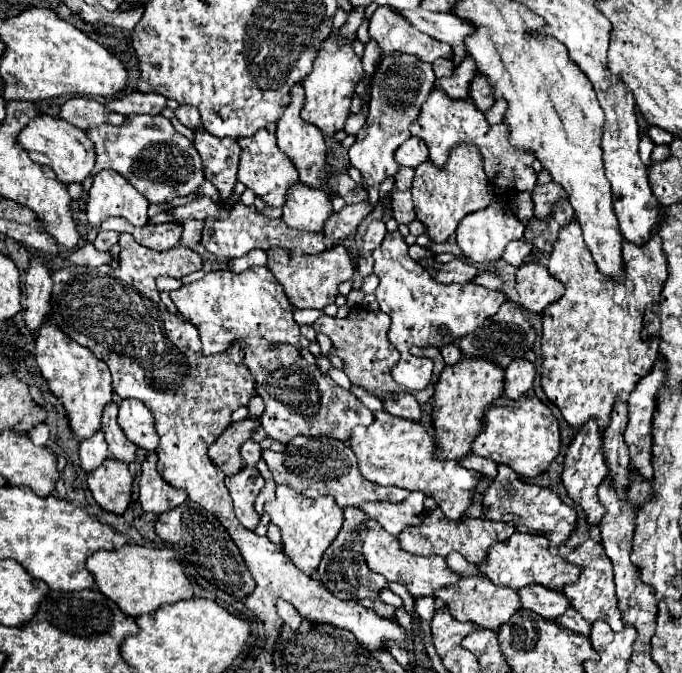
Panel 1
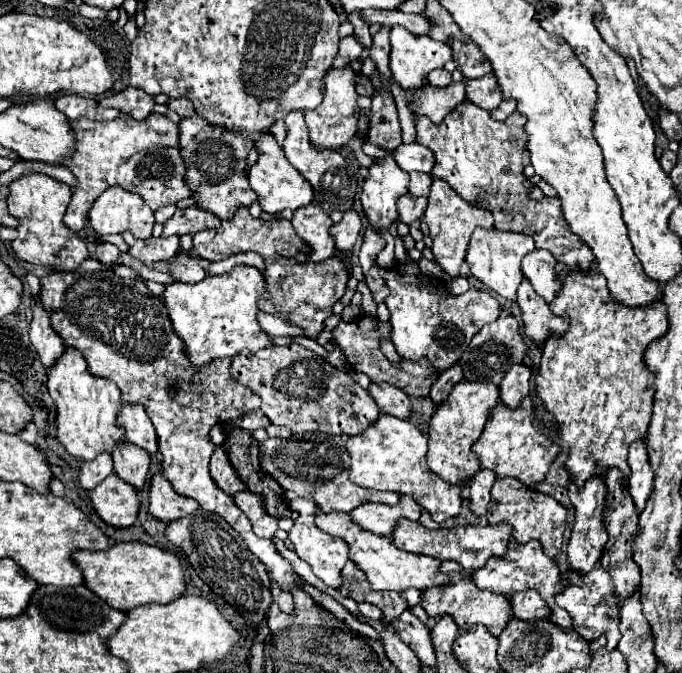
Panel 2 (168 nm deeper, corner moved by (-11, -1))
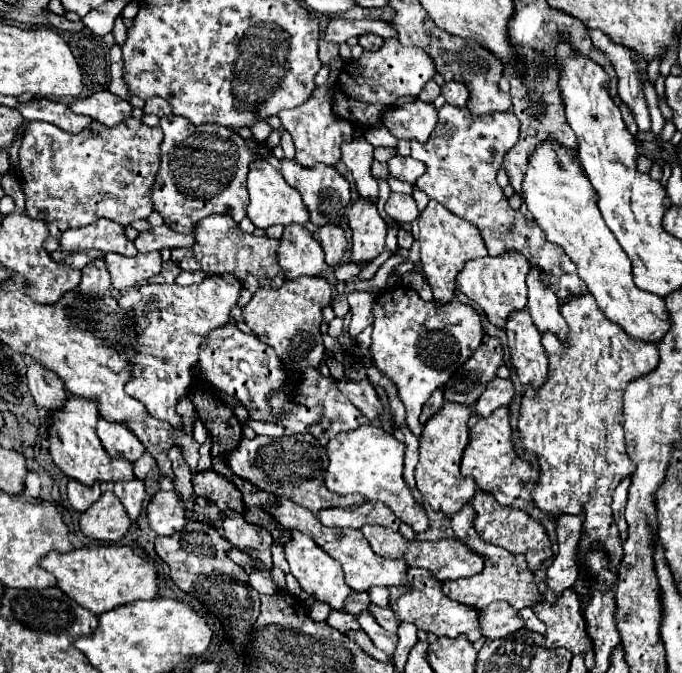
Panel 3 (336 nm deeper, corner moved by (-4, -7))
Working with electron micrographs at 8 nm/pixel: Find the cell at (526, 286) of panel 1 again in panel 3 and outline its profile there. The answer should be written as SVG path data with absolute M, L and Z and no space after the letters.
M513 311L509 317L507 317L507 325L505 325L505 333L507 333L507 339L509 339L509 351L511 351L511 363L513 363L513 369L521 381L521 385L525 387L533 387L535 391L541 389L541 385L547 381L547 355L545 355L545 349L541 345L541 333L537 331L537 327L533 325L531 317L527 311Z

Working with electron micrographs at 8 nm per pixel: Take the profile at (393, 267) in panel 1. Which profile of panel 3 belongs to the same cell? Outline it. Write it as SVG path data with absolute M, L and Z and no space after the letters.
M397 287L393 291L383 291L377 297L373 317L373 343L369 347L373 363L397 385L397 395L405 405L407 427L415 437L419 437L419 415L425 401L435 389L443 387L453 371L471 357L477 345L481 345L481 315L459 301L437 307L433 301L423 301L415 291Z

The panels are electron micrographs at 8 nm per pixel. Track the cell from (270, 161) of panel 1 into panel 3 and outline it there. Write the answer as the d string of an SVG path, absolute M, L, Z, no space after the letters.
M255 159L251 169L249 169L249 181L247 181L247 189L249 189L249 205L247 205L247 217L251 219L251 223L259 229L267 229L271 225L291 225L291 223L299 223L305 225L309 221L309 213L301 201L301 195L289 187L285 183L285 179L281 177L281 173L271 167L265 159Z

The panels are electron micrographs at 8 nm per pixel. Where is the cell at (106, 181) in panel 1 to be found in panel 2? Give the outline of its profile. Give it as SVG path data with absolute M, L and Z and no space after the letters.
M108 187L88 213L90 225L100 235L124 233L130 229L136 237L148 239L154 227L154 211L122 187Z

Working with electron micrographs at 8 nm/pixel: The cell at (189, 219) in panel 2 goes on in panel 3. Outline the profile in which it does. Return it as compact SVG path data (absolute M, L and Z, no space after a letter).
M167 225L161 227L151 227L143 233L137 235L133 245L137 247L139 253L149 253L149 251L161 251L161 249L173 249L173 247L191 247L195 243L193 235L185 233L173 233Z

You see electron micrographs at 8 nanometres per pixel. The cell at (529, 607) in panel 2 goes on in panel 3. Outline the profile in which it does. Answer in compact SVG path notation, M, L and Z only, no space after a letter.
M497 601L481 609L479 619L485 639L501 639L523 627L523 619L517 617L517 609L511 609L505 601Z

